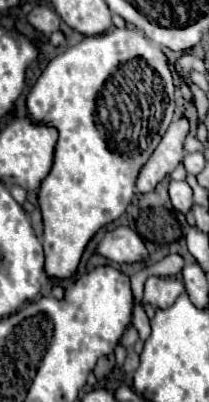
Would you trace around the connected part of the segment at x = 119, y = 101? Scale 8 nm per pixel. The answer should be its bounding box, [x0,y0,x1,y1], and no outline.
[27,26,173,280]

